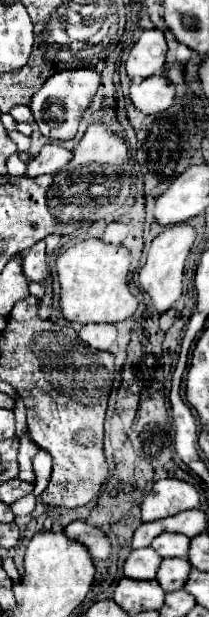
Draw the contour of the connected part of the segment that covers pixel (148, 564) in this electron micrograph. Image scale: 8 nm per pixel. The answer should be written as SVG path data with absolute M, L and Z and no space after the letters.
M152 547L136 549L124 563L124 575L130 579L154 579L160 563L162 557Z

